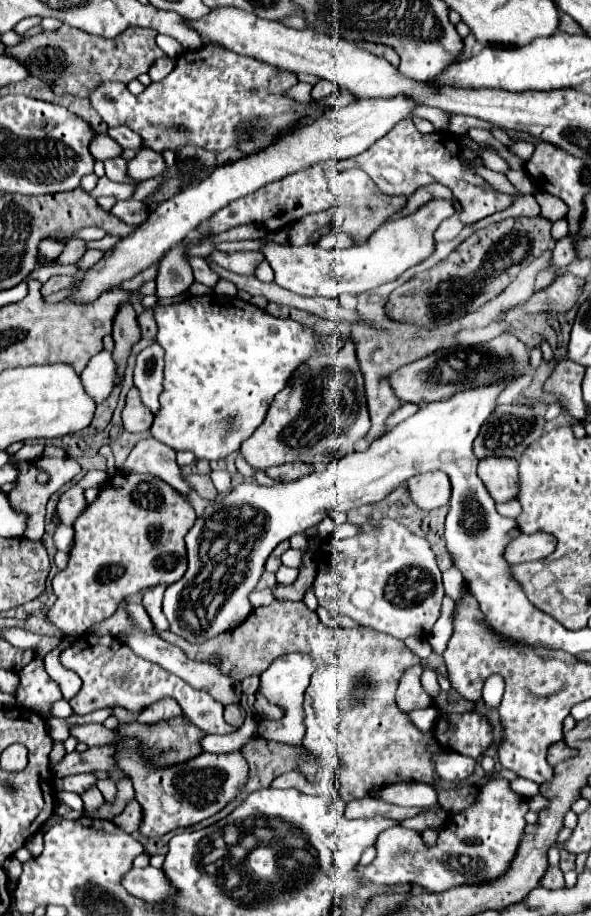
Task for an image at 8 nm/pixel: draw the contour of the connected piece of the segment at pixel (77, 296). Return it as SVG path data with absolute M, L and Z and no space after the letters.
M409 96L357 100L355 104L349 104L345 108L325 112L325 116L297 128L295 132L291 132L291 136L281 136L271 148L263 148L263 152L255 156L245 156L235 164L227 164L223 168L213 170L205 180L183 188L175 198L159 204L153 212L149 212L149 218L143 222L143 226L139 226L139 232L133 232L133 236L119 240L119 244L113 250L105 252L103 260L81 276L79 284L73 288L73 294L69 298L77 302L91 302L105 290L111 290L119 286L123 280L133 278L149 264L157 262L167 250L177 246L185 236L189 236L195 230L197 224L207 220L219 208L227 206L231 200L243 198L259 190L263 184L269 184L275 178L279 180L315 162L331 158L351 158L359 152L365 152L373 142L383 138L397 122L411 118L413 108L417 106L419 104L409 100Z

